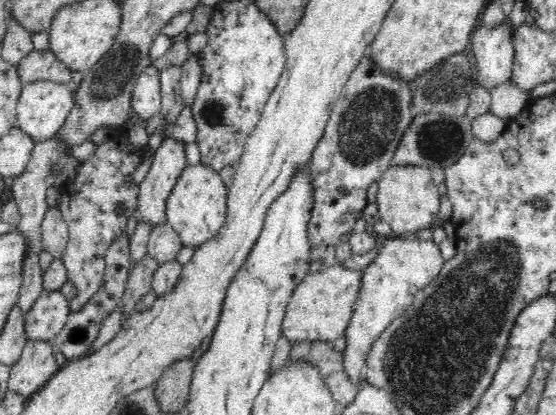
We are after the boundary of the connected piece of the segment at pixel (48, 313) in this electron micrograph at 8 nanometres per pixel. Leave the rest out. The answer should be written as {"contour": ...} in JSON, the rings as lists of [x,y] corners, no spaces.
{"contour":[[[43,289],[31,310],[24,315],[27,339],[51,341],[66,325],[70,301],[60,291]]]}

